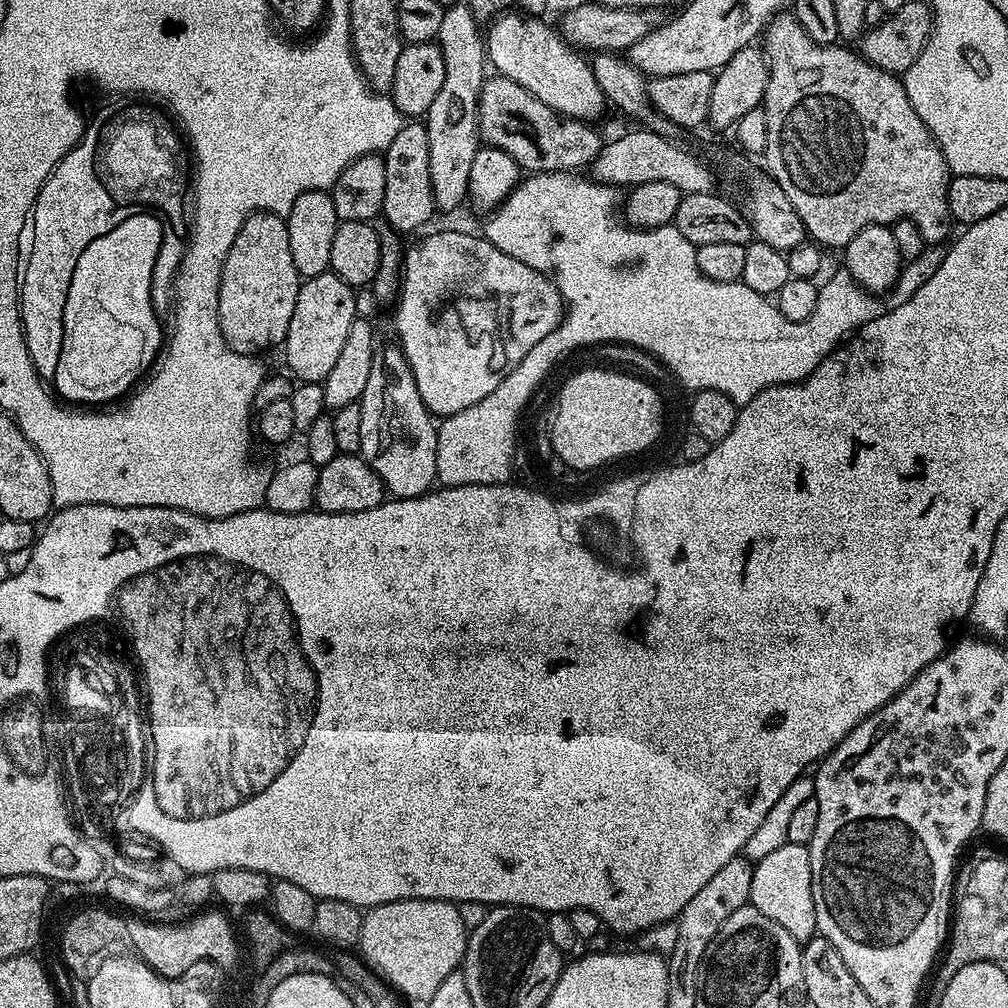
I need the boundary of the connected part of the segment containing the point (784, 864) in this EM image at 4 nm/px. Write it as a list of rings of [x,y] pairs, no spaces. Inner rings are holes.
[[[780,842],[773,848],[776,849],[766,853],[760,861],[755,861],[752,870],[752,881],[750,882],[751,907],[757,908],[762,914],[766,914],[766,918],[770,918],[770,922],[778,922],[778,926],[782,926],[782,930],[786,930],[786,934],[790,934],[790,938],[805,942],[817,935],[808,845]]]

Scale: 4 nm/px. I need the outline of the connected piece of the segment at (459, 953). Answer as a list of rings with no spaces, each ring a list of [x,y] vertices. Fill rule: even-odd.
[[[399,900],[386,902],[363,913],[360,926],[359,955],[365,964],[405,1001],[427,1006],[451,972],[461,967],[470,929],[462,926],[458,907],[451,900]]]

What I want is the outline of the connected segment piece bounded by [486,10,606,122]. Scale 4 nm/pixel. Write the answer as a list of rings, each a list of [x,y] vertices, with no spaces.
[[[508,10],[495,17],[486,28],[486,60],[492,64],[499,75],[518,82],[538,102],[546,102],[546,106],[559,112],[561,116],[569,116],[575,120],[596,122],[606,109],[606,101],[598,82],[594,78],[591,65],[583,60],[581,53],[565,43],[555,27],[543,24],[543,19],[535,15],[521,14],[516,10]]]

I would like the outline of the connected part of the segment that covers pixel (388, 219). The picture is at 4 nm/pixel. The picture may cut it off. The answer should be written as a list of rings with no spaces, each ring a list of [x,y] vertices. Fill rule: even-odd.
[[[405,122],[398,130],[394,142],[383,153],[386,166],[386,198],[382,220],[397,234],[419,233],[424,223],[431,218],[436,208],[436,199],[430,186],[430,142],[428,130],[423,123]]]

